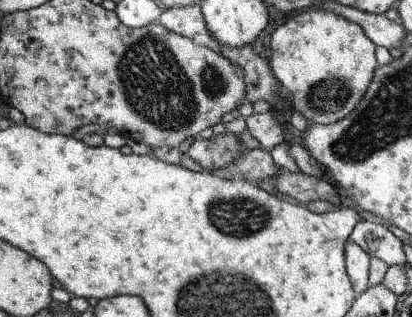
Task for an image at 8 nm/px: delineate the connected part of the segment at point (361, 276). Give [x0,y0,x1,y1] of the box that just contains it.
[345,240,371,296]

